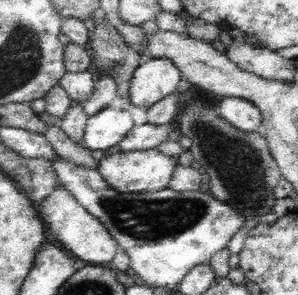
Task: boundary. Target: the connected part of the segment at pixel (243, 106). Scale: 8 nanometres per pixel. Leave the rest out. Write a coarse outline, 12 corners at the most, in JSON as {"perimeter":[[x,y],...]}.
{"perimeter":[[223,98],[216,113],[243,132],[262,131],[249,100]]}

